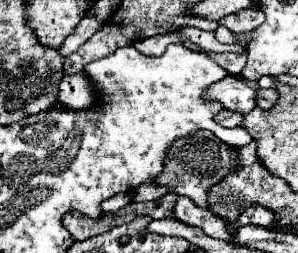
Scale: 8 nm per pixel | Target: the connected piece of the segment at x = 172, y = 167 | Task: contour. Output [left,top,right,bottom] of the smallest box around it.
[155,130,237,210]

